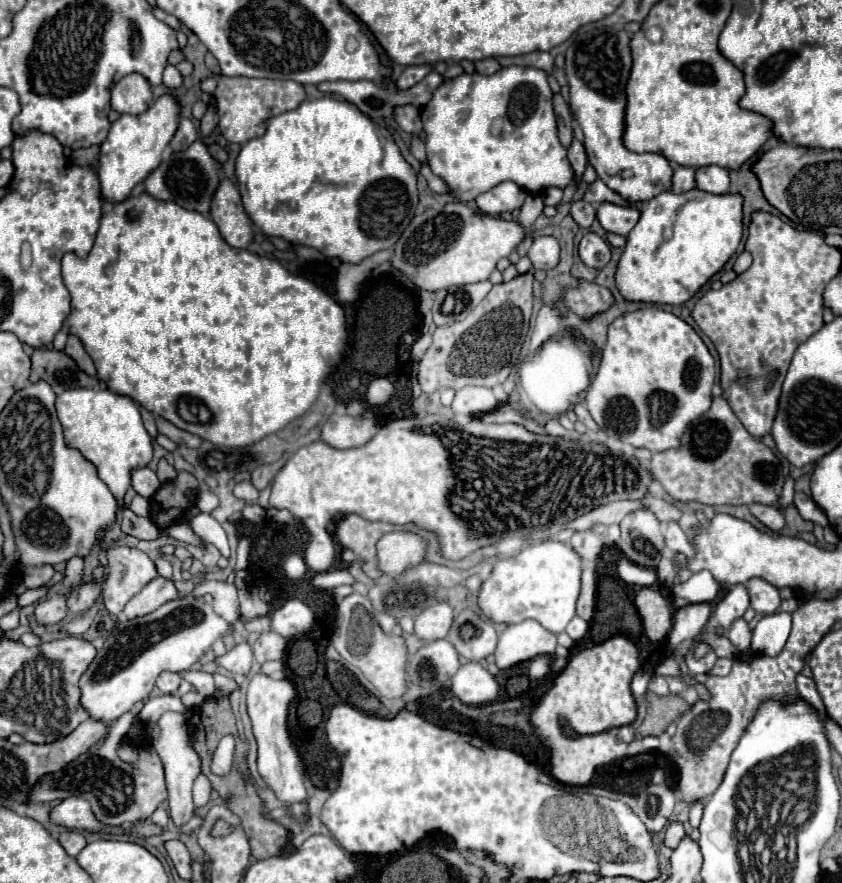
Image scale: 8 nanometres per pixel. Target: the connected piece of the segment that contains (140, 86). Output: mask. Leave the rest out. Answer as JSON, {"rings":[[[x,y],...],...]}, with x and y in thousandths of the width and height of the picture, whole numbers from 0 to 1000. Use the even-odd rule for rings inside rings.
{"rings":[[[154,83],[145,87],[135,99],[133,99],[133,123],[154,130],[166,130],[176,123],[181,117],[181,101],[178,94],[166,85],[166,83]]]}

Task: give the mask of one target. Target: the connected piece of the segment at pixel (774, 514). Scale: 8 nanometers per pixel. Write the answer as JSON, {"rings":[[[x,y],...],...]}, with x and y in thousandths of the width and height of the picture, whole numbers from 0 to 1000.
{"rings":[[[893,570],[891,572],[891,581],[903,588],[912,599],[917,601],[926,601],[931,597],[931,583],[929,579],[924,579],[922,574],[914,572],[903,572],[903,570]]]}

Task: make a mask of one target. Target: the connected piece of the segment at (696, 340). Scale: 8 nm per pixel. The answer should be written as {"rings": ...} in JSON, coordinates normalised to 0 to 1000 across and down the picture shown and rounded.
{"rings":[[[770,348],[770,350],[758,350],[758,352],[751,352],[751,354],[743,354],[734,361],[729,361],[729,366],[722,373],[722,386],[715,395],[715,407],[713,407],[710,422],[708,422],[708,427],[703,429],[703,434],[696,443],[694,456],[696,456],[696,463],[701,465],[703,475],[713,481],[715,488],[722,490],[722,495],[732,495],[732,497],[736,497],[736,499],[741,499],[751,506],[767,506],[772,511],[791,511],[791,508],[805,506],[808,504],[808,493],[812,490],[817,479],[822,479],[836,465],[841,465],[841,461],[846,456],[846,447],[843,447],[846,436],[848,436],[848,404],[843,402],[843,398],[836,391],[836,386],[831,384],[831,379],[815,364],[803,359],[800,354],[793,354],[793,352],[786,352],[786,350],[779,350],[779,348]]]}

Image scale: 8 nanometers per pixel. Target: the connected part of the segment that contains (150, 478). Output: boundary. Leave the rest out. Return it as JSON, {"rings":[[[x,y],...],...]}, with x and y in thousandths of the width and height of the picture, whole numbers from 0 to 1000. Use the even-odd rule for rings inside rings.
{"rings":[[[164,531],[157,536],[157,552],[162,554],[162,558],[176,565],[185,558],[185,554],[190,552],[190,545],[181,531]]]}

